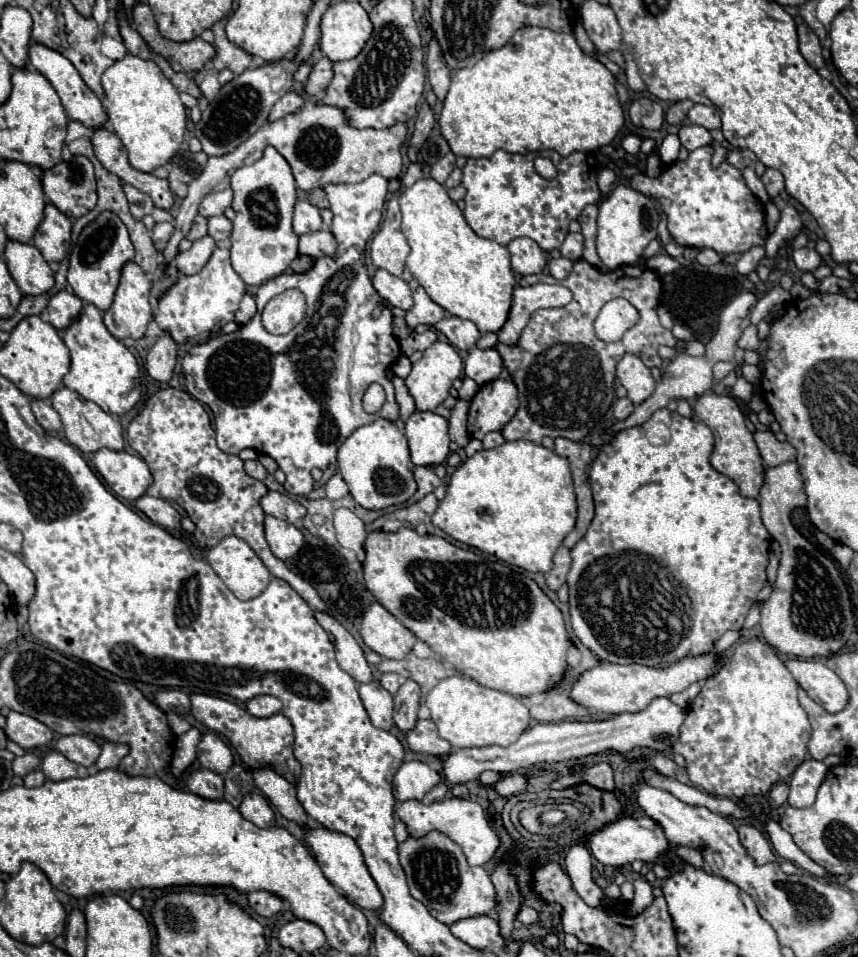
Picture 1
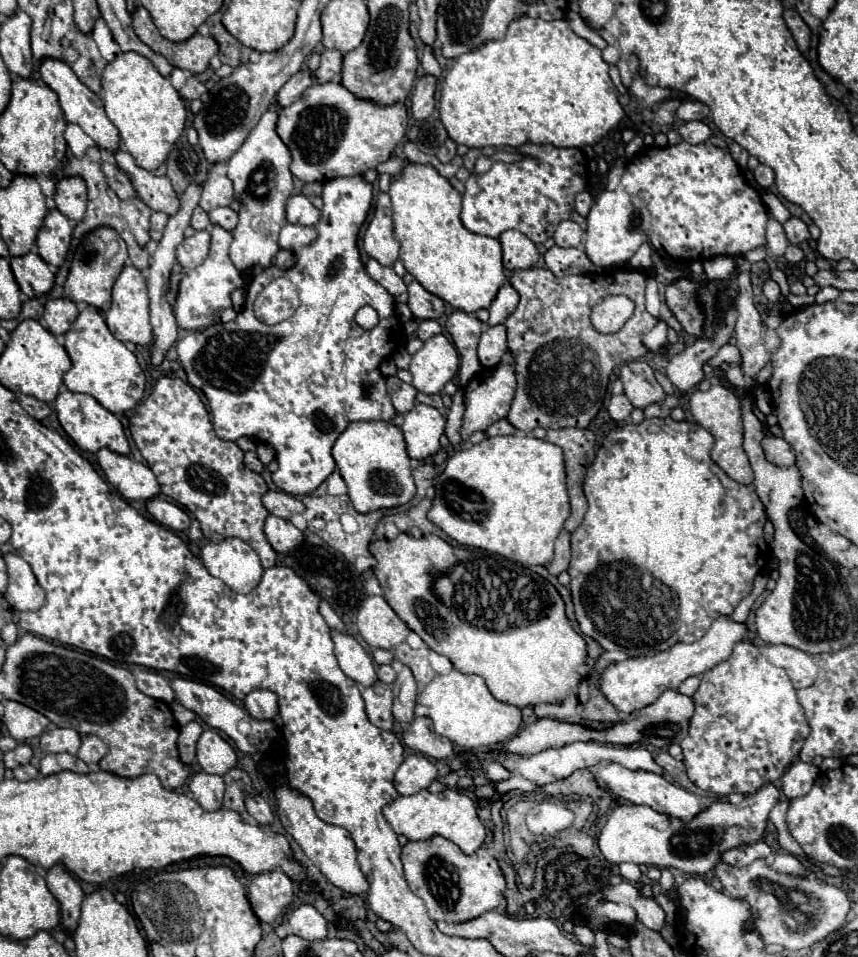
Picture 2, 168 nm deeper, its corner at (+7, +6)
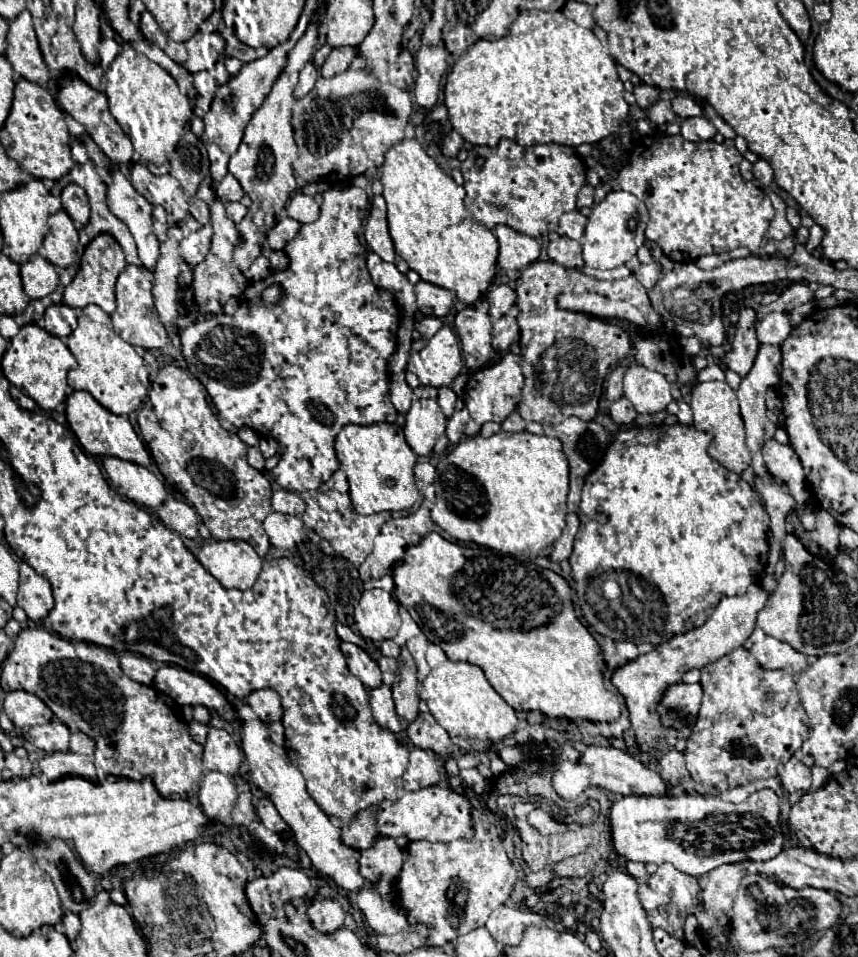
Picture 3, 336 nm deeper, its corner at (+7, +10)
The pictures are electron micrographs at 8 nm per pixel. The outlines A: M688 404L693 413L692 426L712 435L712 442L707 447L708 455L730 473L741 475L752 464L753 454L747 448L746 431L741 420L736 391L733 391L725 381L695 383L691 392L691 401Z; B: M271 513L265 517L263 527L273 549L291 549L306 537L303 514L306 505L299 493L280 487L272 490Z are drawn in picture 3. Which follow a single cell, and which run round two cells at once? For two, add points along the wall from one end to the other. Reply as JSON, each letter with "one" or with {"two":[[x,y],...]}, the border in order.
{"A":"one","B":{"two":[[272,511],[275,510],[284,514],[297,514],[302,517]]}}

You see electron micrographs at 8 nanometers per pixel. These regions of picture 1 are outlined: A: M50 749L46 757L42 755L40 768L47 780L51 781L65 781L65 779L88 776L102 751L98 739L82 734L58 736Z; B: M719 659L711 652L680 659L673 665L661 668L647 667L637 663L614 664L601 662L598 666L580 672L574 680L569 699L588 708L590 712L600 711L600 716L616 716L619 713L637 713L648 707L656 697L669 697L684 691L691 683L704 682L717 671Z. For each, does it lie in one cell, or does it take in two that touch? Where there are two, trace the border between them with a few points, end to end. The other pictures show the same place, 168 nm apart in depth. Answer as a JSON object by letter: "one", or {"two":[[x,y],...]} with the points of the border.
{"A":{"two":[[53,747],[73,762],[82,764],[90,769]]},"B":"one"}

